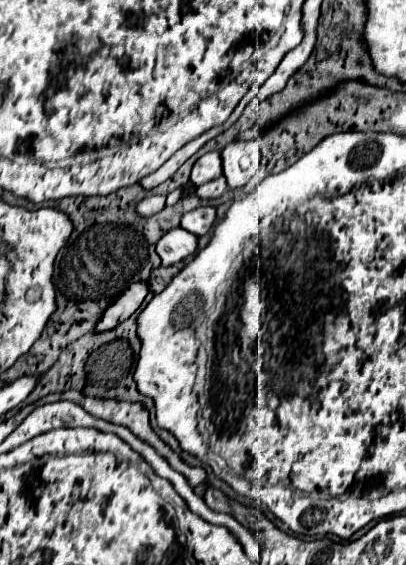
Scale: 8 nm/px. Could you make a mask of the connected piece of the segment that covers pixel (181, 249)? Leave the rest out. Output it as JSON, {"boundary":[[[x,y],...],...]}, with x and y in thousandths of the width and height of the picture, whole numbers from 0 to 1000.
{"boundary":[[[433,402],[424,409],[414,409],[394,427],[389,427],[389,451],[399,458],[399,469],[429,469],[443,465],[448,458],[458,458],[463,451],[473,451],[483,444],[488,434],[488,419],[463,412],[448,402]]]}

